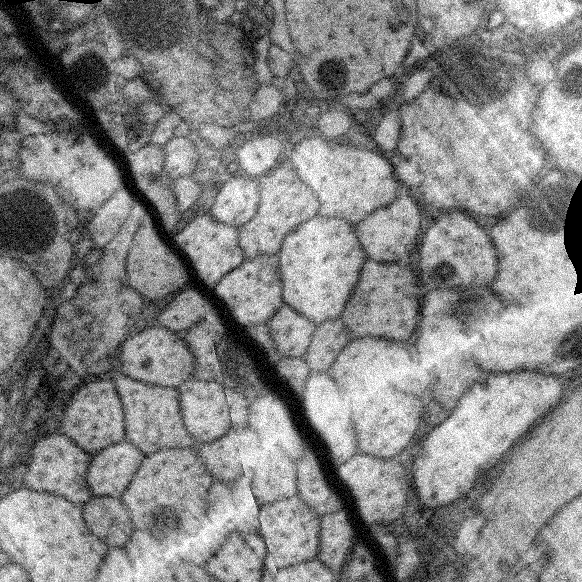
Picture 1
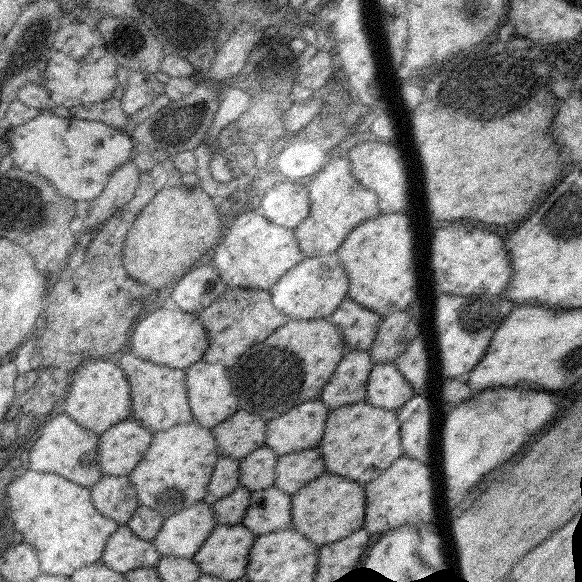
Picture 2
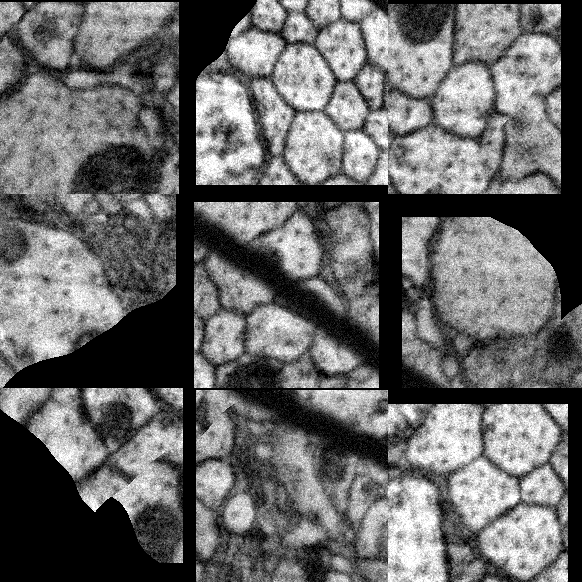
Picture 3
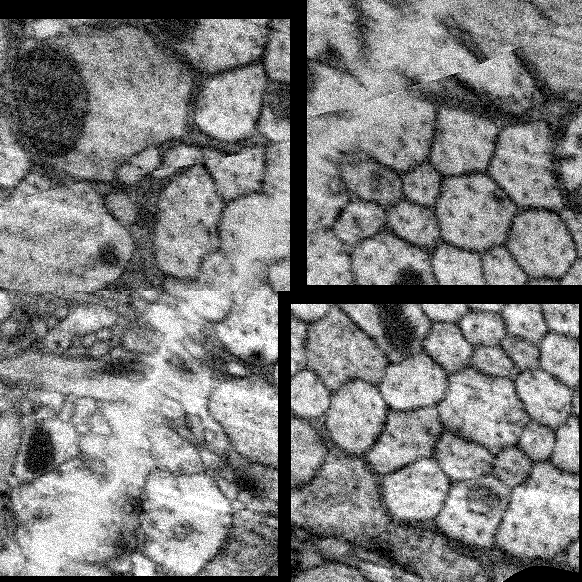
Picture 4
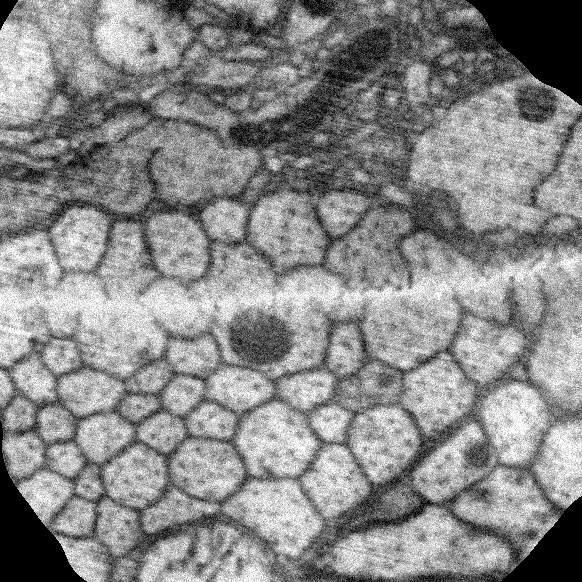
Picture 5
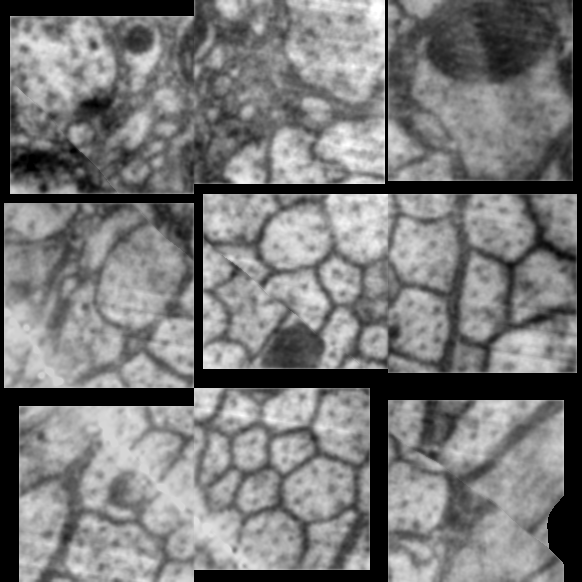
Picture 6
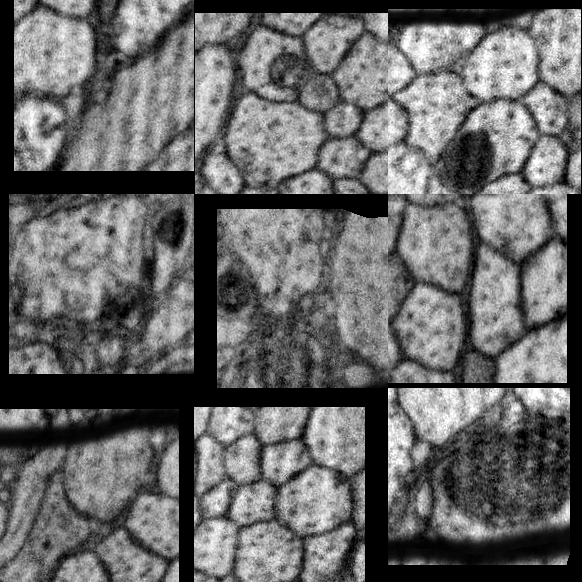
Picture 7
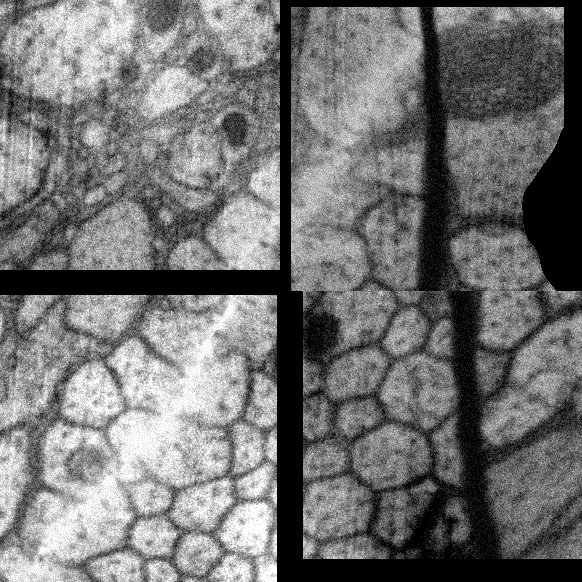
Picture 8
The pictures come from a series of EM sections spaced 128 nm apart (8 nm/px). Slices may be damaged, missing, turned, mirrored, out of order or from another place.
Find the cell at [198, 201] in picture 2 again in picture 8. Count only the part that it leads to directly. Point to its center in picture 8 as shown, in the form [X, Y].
[112, 258]

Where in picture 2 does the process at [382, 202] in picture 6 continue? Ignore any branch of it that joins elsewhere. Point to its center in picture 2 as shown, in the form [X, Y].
[388, 259]

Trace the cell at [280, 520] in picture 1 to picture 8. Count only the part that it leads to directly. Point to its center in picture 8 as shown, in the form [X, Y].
[339, 508]

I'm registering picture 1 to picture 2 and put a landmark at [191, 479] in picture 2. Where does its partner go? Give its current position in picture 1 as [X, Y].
[189, 498]

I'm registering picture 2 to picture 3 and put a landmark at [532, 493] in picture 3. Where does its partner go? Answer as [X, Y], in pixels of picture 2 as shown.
[404, 387]

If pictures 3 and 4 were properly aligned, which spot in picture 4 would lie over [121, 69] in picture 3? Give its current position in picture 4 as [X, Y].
[157, 188]

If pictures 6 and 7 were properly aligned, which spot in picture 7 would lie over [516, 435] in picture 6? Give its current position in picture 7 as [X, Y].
[178, 19]

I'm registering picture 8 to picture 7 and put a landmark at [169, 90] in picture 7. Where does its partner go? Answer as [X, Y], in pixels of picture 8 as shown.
[534, 483]

